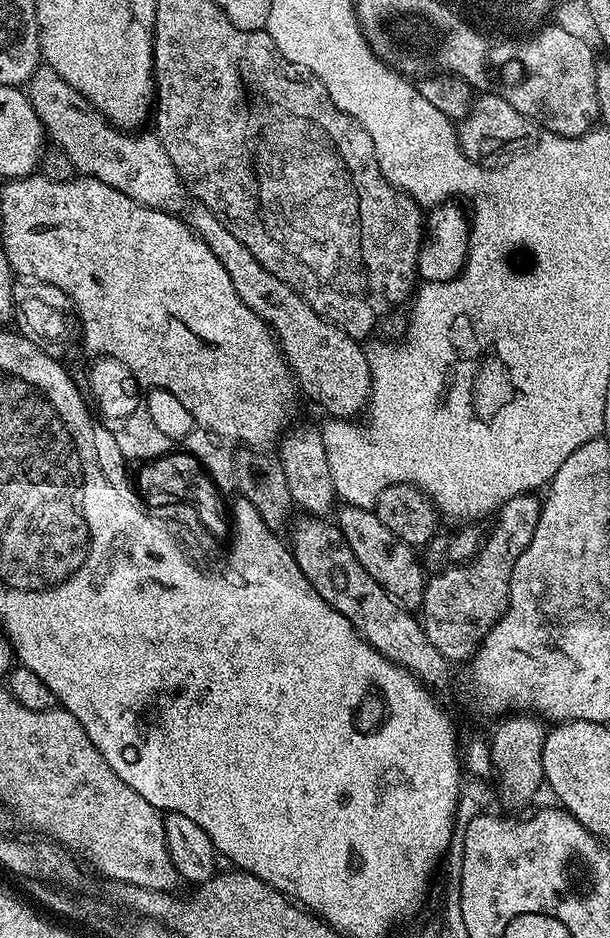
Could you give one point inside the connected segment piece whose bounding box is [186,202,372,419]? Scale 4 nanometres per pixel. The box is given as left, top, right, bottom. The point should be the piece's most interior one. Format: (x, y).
(329, 366)

